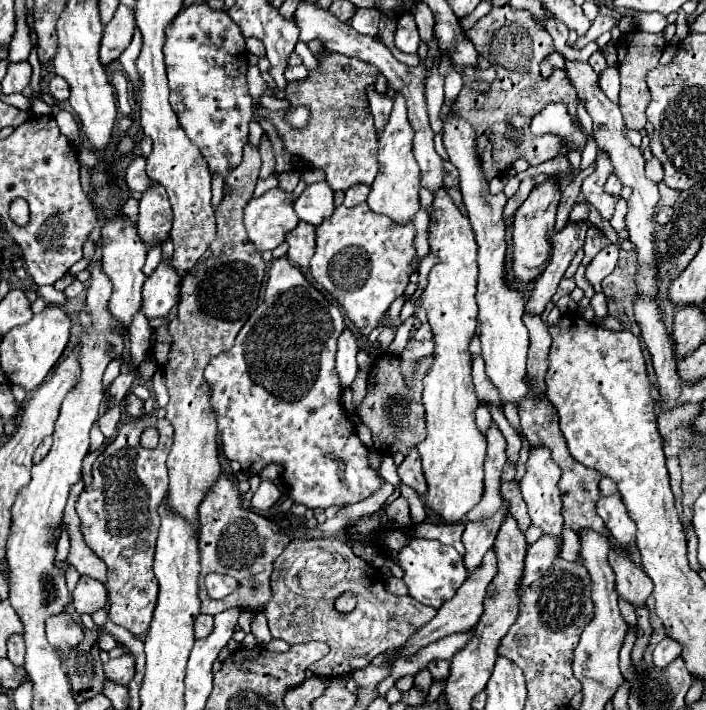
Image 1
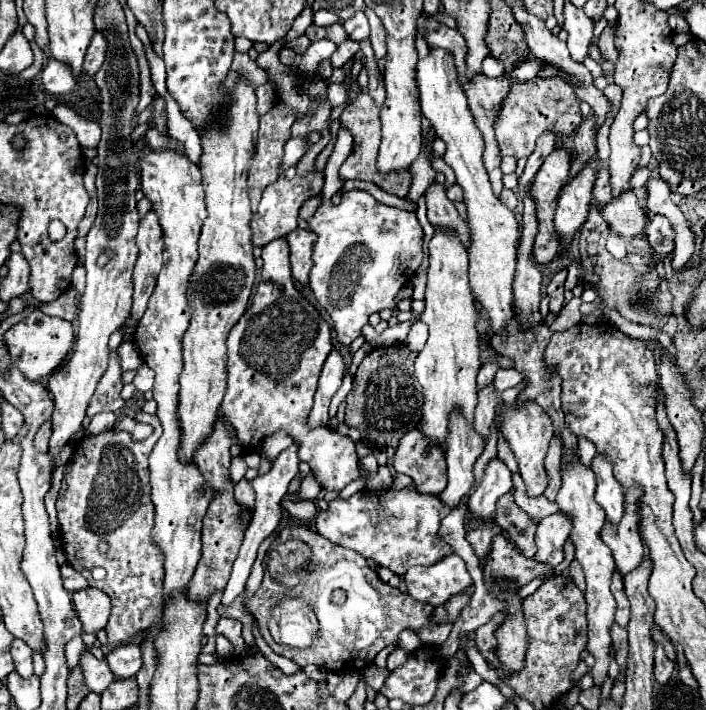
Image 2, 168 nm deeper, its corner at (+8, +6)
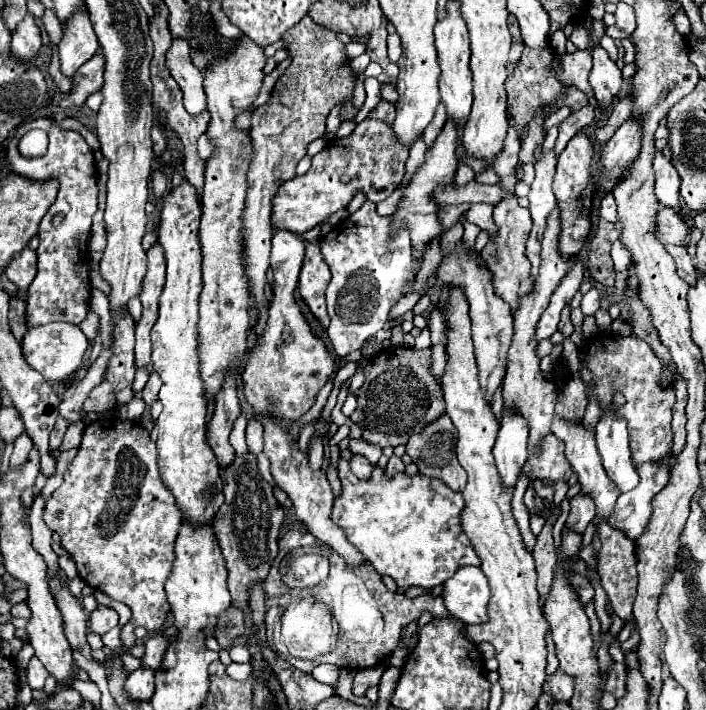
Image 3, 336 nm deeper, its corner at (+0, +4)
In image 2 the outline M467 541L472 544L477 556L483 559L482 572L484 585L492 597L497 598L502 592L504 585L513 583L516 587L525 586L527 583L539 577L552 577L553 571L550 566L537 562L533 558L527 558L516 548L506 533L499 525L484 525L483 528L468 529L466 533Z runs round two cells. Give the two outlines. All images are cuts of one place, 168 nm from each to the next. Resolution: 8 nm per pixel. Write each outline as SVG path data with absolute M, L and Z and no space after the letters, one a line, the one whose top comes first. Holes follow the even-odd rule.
M484 525L483 528L468 529L466 538L472 544L477 556L484 560L490 550L491 539L498 533L504 533L499 525Z
M498 533L491 539L490 550L487 553L486 559L482 563L482 572L484 585L492 597L497 598L502 592L504 585L513 583L516 587L525 586L527 583L539 577L552 577L553 571L550 566L546 566L537 562L533 558L527 558L516 548L506 533Z

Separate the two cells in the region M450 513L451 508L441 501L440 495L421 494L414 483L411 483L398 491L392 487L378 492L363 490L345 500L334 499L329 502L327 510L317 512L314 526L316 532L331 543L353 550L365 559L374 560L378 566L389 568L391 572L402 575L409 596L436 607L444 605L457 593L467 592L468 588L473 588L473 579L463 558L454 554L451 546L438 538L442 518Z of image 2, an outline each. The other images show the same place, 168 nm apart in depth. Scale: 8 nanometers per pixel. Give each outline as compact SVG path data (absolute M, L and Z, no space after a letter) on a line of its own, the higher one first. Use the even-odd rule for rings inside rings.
M411 483L398 491L392 487L389 490L378 492L363 490L345 500L334 499L329 502L327 510L317 512L314 526L316 526L316 532L330 540L331 543L353 550L364 556L365 559L370 558L377 562L378 566L389 568L397 575L405 575L405 571L410 566L433 565L444 556L453 553L451 546L438 538L442 518L450 513L451 508L441 501L440 495L421 494L415 488L414 483Z
M449 554L433 565L410 566L402 575L409 596L417 601L441 606L457 593L473 588L473 579L458 554Z

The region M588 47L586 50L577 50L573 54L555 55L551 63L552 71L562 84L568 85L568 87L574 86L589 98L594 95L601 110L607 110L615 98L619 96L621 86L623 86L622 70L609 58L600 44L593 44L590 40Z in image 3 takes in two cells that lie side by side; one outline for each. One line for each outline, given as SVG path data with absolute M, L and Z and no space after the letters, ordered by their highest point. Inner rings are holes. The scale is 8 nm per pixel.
M590 40L588 47L592 49L593 57L588 75L589 85L591 85L601 110L607 110L615 98L619 96L621 86L623 86L622 70L609 58L600 44L593 44Z
M588 48L577 50L573 54L555 55L551 67L562 84L568 85L568 87L574 86L590 98L594 95L588 79L592 61L592 49Z

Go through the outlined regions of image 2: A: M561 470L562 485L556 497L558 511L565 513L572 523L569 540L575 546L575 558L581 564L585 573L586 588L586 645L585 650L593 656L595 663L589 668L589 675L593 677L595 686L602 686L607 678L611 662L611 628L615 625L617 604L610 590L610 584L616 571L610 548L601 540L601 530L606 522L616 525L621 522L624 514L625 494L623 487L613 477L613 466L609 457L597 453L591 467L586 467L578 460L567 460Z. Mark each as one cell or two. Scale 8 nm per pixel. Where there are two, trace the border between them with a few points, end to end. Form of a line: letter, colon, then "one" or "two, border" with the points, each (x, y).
A: two, border (590, 468), (595, 476), (594, 501), (602, 509), (608, 520)

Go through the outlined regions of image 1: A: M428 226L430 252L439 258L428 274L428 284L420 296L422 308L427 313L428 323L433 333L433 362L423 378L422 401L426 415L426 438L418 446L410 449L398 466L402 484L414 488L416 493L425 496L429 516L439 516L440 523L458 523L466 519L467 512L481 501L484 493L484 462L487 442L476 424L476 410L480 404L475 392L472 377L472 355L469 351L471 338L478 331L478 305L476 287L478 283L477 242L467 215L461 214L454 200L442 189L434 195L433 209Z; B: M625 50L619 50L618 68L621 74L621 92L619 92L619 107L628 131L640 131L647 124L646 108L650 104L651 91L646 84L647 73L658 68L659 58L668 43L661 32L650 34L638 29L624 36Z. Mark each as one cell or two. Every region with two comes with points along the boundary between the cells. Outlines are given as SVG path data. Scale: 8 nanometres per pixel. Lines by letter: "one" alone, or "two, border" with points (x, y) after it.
A: two, border (416, 446), (427, 485), (425, 495)
B: one

